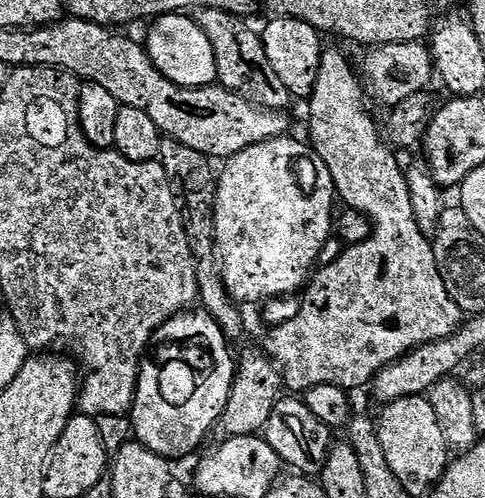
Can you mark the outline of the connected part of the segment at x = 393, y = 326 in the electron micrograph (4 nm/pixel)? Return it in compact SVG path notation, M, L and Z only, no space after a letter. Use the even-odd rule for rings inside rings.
M325 48L318 83L306 101L308 133L312 136L310 145L315 156L320 157L330 171L335 196L339 200L341 197L347 208L366 214L372 222L372 234L362 243L347 246L336 262L323 266L309 280L299 298L300 310L294 319L267 330L268 338L262 342L262 348L280 368L285 386L296 395L303 395L310 387L319 385L333 385L349 391L363 385L371 386L390 363L399 361L419 345L446 339L462 324L462 311L454 299L450 299L446 283L442 283L429 234L420 228L414 215L405 166L400 166L399 159L384 146L385 138L380 138L381 126L379 129L368 114L364 97L365 86L357 70L356 73L352 70L347 55L340 49Z

